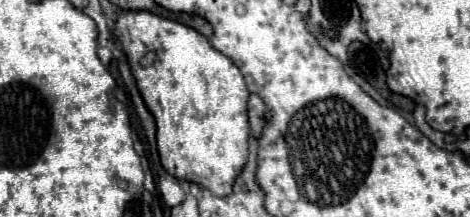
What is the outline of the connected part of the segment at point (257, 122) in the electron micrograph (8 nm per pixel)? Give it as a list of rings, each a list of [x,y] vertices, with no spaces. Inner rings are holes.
[[[251,94],[251,98],[249,98],[249,124],[251,124],[251,132],[257,140],[263,132],[263,126],[265,126],[265,112],[267,112],[265,102],[257,94]]]

